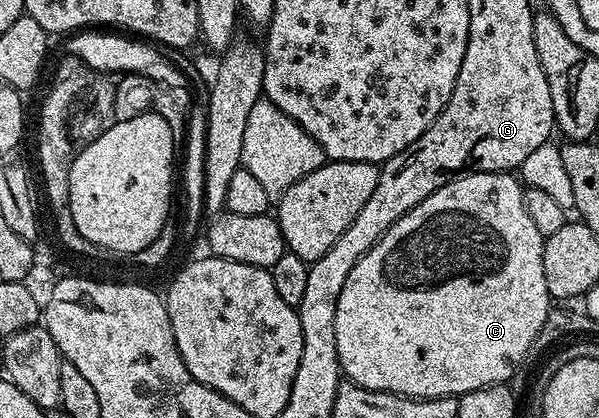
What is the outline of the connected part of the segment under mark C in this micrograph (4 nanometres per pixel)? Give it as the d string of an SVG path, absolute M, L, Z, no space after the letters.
M473 171L450 179L444 187L437 189L433 193L429 193L429 197L425 197L425 201L413 205L413 209L409 209L409 213L405 213L405 217L401 217L397 220L397 222L381 236L377 241L377 245L373 245L373 249L369 249L369 253L365 253L365 257L361 257L361 261L357 261L357 265L353 265L353 270L349 272L349 277L345 277L345 285L341 288L341 297L337 297L337 317L335 318L335 324L337 325L337 353L339 354L339 364L342 367L342 374L346 376L350 382L357 384L358 387L364 387L365 389L384 391L385 393L393 393L394 395L404 395L407 399L440 399L441 397L449 397L450 395L458 397L465 393L473 393L473 389L481 389L489 385L497 385L498 383L511 381L511 378L515 375L515 370L520 370L520 368L523 367L525 353L529 353L529 345L533 345L533 337L537 337L537 333L541 333L541 325L545 325L547 312L550 311L553 306L551 294L545 285L545 265L543 264L543 241L545 237L537 229L537 225L533 225L533 217L529 217L529 213L525 209L524 190L524 184L520 182L514 174L505 171Z

